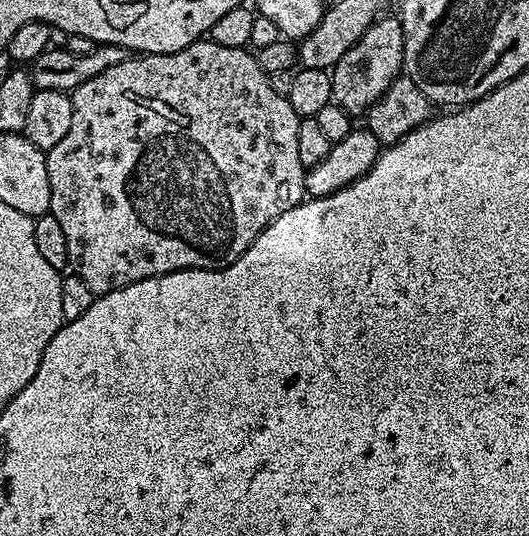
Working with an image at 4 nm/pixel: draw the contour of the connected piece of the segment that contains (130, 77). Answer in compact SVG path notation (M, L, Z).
M205 37L196 43L191 43L189 47L178 53L155 56L154 63L156 63L156 67L121 65L114 69L106 69L106 73L98 73L98 77L90 77L90 81L86 81L86 85L75 87L70 92L72 108L74 109L74 114L70 117L70 129L66 133L66 137L62 137L62 141L58 141L58 145L54 145L46 153L46 177L50 177L50 205L48 210L62 225L62 234L66 237L66 253L68 254L68 267L71 274L82 277L82 281L86 281L87 287L92 290L93 296L117 291L126 285L134 285L138 281L149 279L155 275L165 275L166 273L189 269L216 271L220 267L228 267L234 261L238 261L238 257L242 257L242 253L246 253L246 249L250 249L250 245L256 240L258 233L262 233L262 229L266 229L266 225L270 225L278 217L282 217L282 213L286 213L286 209L294 209L299 203L303 203L306 198L304 190L304 172L306 169L298 157L298 125L300 119L290 117L289 108L282 105L282 97L278 93L274 93L274 89L270 89L268 74L260 67L260 62L251 50L231 47L230 45L218 45L212 42L211 38Z

